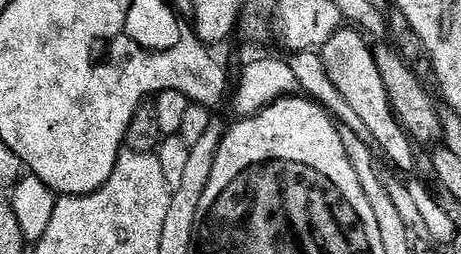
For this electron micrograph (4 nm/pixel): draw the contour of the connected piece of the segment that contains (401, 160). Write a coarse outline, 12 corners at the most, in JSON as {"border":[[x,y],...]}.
{"border":[[341,28],[318,51],[329,84],[398,169],[417,147],[392,110],[369,39]]}

